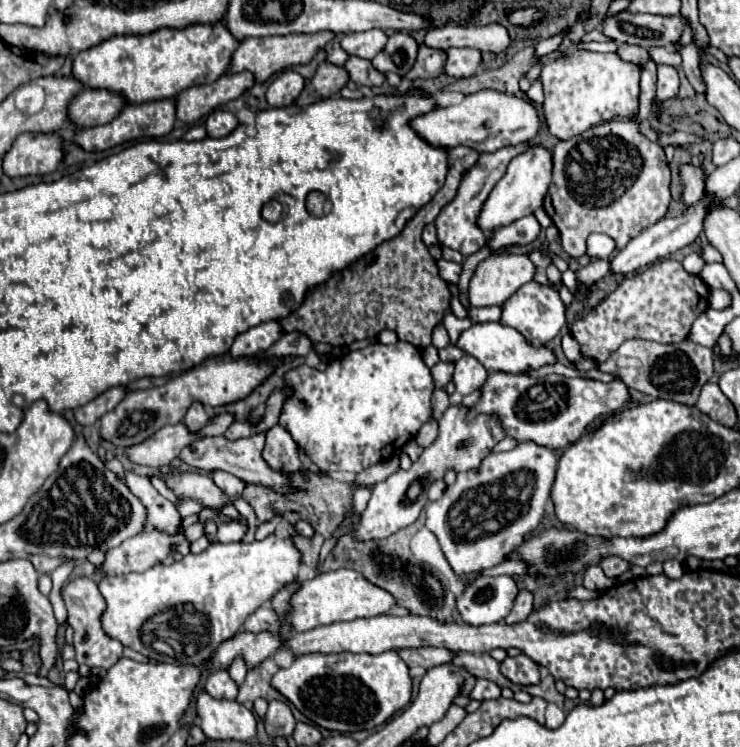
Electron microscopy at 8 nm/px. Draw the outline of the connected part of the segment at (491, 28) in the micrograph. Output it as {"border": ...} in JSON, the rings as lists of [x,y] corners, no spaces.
{"border":[[[444,25],[440,29],[426,31],[424,45],[434,47],[434,49],[474,47],[480,51],[500,53],[510,45],[510,37],[502,25],[488,25],[488,27]]]}

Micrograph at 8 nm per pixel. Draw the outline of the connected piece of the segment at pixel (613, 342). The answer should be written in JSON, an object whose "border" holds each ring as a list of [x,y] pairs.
{"border":[[[660,259],[658,263],[626,277],[618,289],[608,295],[600,305],[596,305],[588,315],[572,325],[572,335],[580,343],[582,355],[592,361],[606,361],[626,339],[650,339],[656,343],[680,343],[688,337],[694,319],[708,309],[708,287],[698,275],[690,275],[682,269],[678,261]]]}

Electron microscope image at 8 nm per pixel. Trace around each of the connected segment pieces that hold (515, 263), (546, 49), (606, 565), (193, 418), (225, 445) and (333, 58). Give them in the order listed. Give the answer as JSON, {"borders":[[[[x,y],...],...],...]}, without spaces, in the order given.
{"borders":[[[[490,255],[476,267],[470,279],[468,301],[472,307],[502,305],[524,283],[532,281],[534,273],[536,265],[528,255]]],[[[559,33],[558,35],[555,35],[554,37],[540,40],[535,45],[536,57],[542,57],[556,50],[557,47],[561,44],[562,40],[563,40],[563,33]]],[[[612,555],[612,557],[600,559],[600,567],[602,567],[602,571],[604,571],[610,579],[616,579],[616,577],[622,575],[630,565],[628,565],[628,561],[624,561],[624,559]]],[[[194,403],[188,413],[184,415],[184,425],[188,427],[188,431],[192,431],[194,435],[198,435],[206,425],[208,425],[210,417],[206,413],[206,409],[200,403]]],[[[256,433],[252,437],[244,437],[244,439],[236,439],[236,441],[230,441],[226,437],[202,437],[198,439],[196,443],[190,443],[188,447],[184,447],[184,451],[180,451],[178,459],[196,467],[196,469],[202,469],[202,471],[228,471],[232,475],[236,475],[238,479],[246,481],[246,483],[260,483],[260,485],[268,485],[276,491],[288,491],[286,487],[286,479],[278,473],[278,471],[272,471],[264,457],[262,457],[262,449],[264,449],[264,441],[266,441],[266,433]]],[[[338,45],[338,47],[334,47],[330,53],[328,53],[328,57],[326,57],[326,61],[328,63],[332,63],[332,65],[338,65],[338,67],[342,67],[344,63],[346,63],[346,59],[348,59],[348,53]]]]}

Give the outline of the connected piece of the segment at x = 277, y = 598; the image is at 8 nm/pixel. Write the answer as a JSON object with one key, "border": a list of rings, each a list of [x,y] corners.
{"border":[[[298,581],[286,583],[286,585],[280,587],[280,591],[276,591],[276,595],[270,599],[272,609],[274,609],[278,615],[282,615],[284,611],[288,611],[288,595],[292,595],[292,591],[296,591],[296,587],[300,587]]]}

